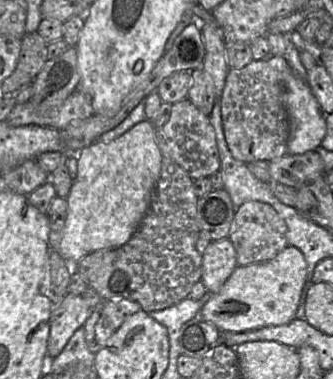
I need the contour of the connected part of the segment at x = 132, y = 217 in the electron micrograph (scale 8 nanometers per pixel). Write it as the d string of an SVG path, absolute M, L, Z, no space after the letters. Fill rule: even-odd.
M151 121L137 123L109 143L94 142L77 153L77 176L67 203L59 253L76 262L87 254L124 245L146 215L161 172L163 155Z

